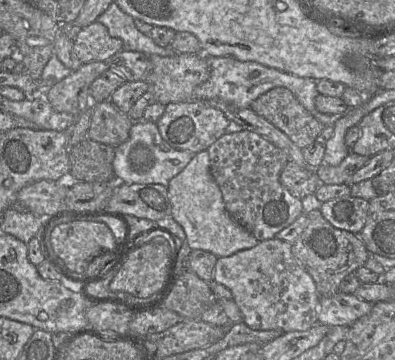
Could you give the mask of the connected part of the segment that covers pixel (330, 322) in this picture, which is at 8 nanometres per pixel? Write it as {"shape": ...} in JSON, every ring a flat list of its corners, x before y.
{"shape":[[337,293,332,297,321,297,318,304,318,321,328,327,350,326,369,314,373,304,357,298,354,294]]}

